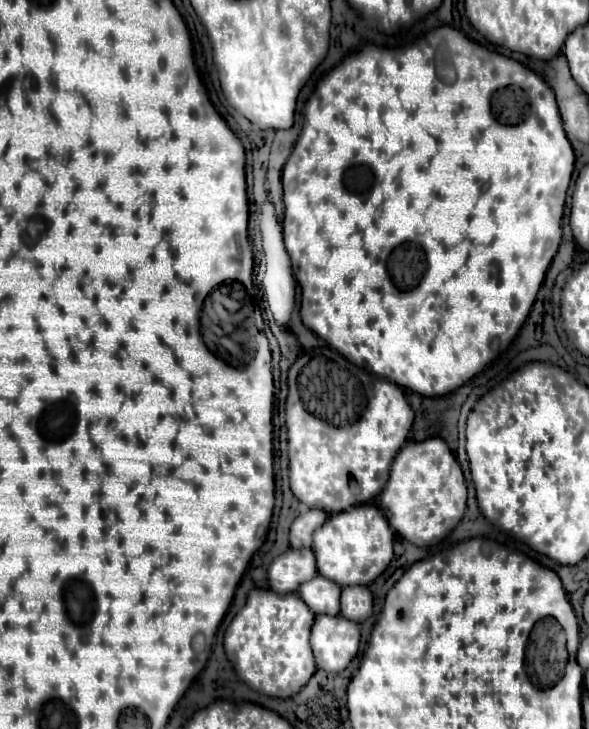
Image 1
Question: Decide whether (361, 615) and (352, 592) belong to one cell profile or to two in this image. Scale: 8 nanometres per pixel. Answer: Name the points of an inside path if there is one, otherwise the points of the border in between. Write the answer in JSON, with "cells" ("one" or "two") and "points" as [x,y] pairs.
{"cells":"one","points":[[352,613]]}

